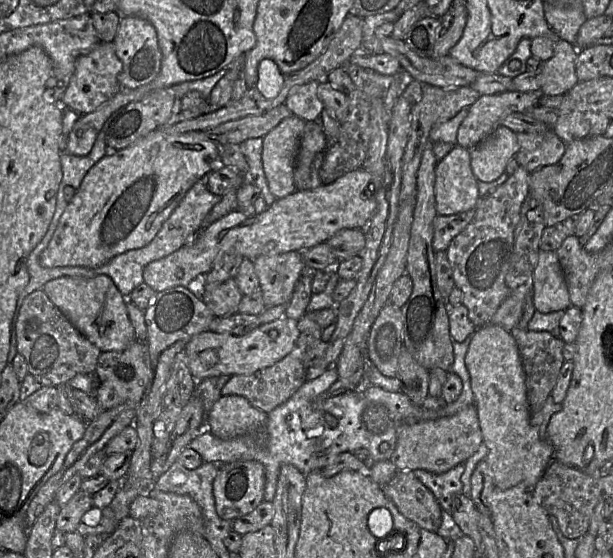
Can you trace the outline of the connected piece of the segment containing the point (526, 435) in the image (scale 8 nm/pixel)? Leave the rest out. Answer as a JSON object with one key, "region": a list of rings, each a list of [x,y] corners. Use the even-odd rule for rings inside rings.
{"region":[[[492,324],[477,328],[467,349],[465,365],[470,376],[483,443],[488,449],[485,461],[494,486],[507,490],[525,483],[533,492],[534,486],[552,462],[554,450],[546,439],[540,438],[538,427],[530,424],[525,373],[510,331]]]}

